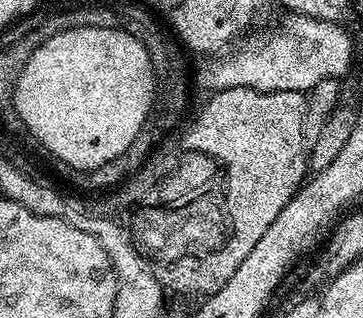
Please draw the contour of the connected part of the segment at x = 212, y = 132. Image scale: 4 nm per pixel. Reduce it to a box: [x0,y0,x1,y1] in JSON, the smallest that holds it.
[120,88,307,298]

